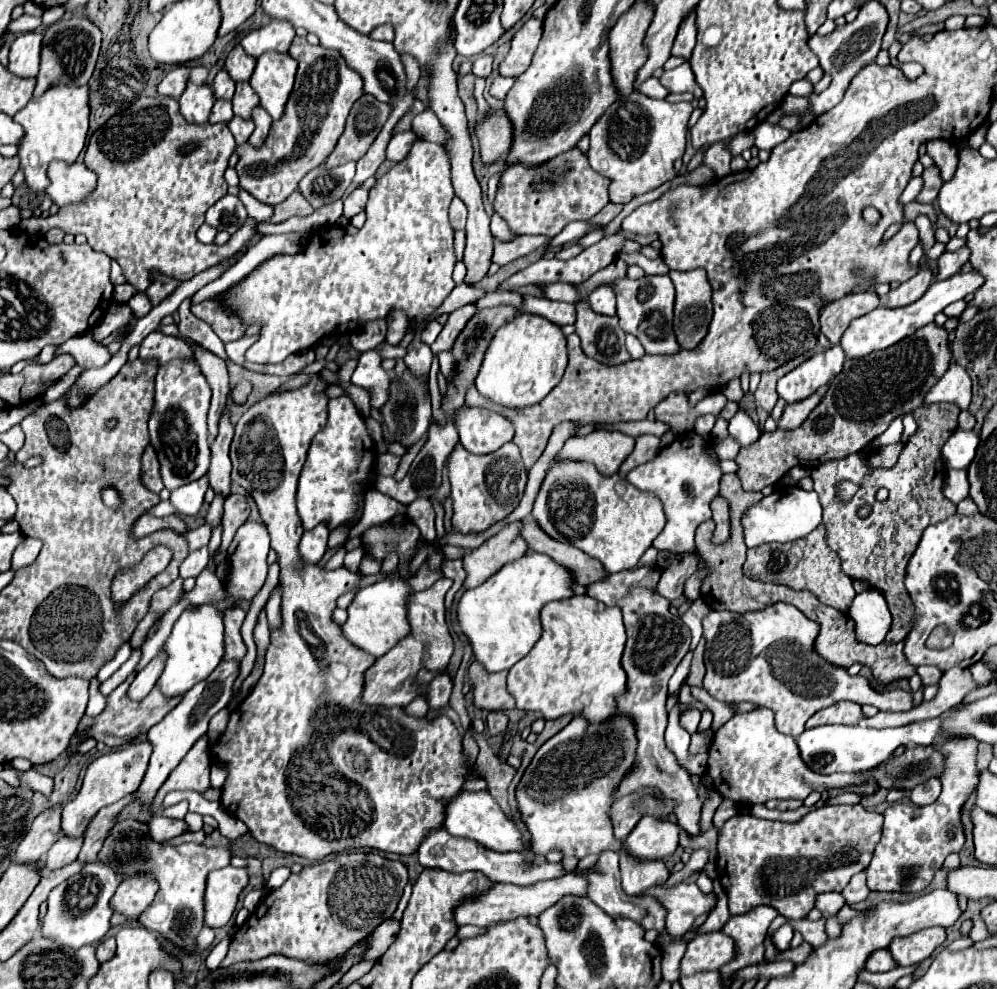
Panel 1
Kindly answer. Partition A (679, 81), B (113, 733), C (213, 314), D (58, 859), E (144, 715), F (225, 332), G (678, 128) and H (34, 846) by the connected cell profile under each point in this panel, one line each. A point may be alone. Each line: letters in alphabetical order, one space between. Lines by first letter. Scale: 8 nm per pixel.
A
B E
C F
D
G
H

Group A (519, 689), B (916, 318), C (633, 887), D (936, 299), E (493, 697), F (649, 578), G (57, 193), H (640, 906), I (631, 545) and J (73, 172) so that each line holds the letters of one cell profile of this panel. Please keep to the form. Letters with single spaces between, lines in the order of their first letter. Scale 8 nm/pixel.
A
B D
C
E
F
G J
H
I

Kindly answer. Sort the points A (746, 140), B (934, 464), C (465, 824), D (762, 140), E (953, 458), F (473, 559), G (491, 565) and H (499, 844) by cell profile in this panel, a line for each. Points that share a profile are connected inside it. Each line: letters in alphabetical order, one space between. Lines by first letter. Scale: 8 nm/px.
A
B
C H
D
E
F G

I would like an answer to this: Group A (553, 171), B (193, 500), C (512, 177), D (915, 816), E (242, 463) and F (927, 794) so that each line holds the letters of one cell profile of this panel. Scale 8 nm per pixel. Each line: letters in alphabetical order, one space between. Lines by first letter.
A C
B
D
E
F

